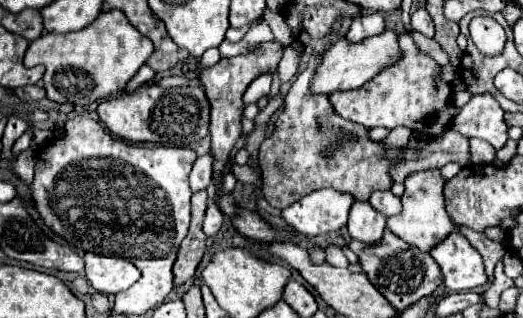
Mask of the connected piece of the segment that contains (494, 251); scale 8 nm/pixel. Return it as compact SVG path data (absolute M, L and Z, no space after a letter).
M457 226L457 230L481 252L481 256L483 256L483 260L485 260L485 272L487 272L487 276L493 280L493 268L495 268L495 264L505 256L503 244L501 244L501 248L499 248L499 242L489 240L483 232L471 232L469 228L459 228L459 226Z

